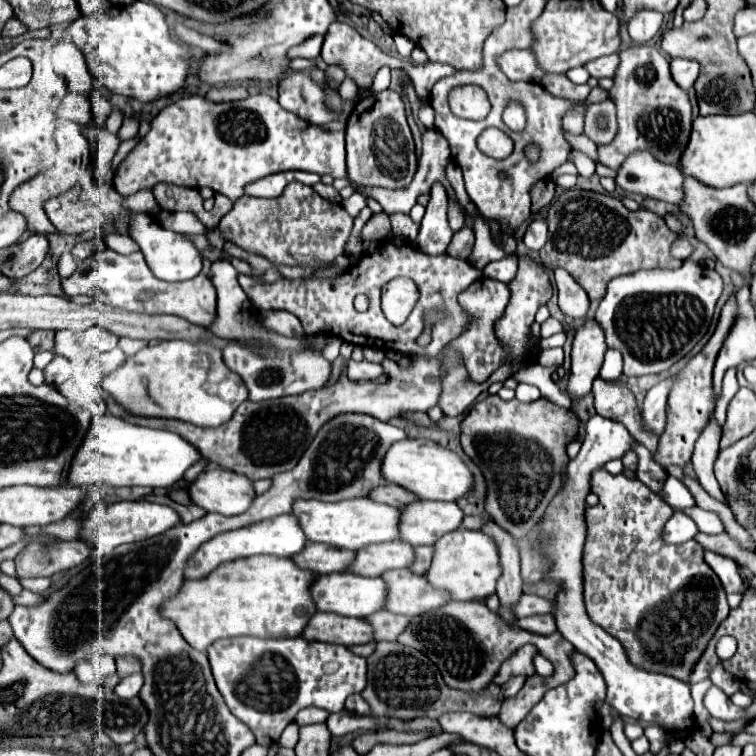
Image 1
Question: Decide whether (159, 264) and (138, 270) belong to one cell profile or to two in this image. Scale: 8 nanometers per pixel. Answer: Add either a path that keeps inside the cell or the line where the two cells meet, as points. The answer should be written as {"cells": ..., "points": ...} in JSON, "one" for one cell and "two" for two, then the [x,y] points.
{"cells":"two","points":[[141,251],[154,276],[166,282],[190,280],[190,278],[194,278],[194,276],[197,276],[202,271]]}

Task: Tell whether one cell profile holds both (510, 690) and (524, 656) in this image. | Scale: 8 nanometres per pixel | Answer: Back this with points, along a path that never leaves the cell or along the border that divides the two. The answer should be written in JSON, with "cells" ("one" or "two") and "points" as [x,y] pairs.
{"cells":"two","points":[[501,685],[503,683],[506,683],[508,680],[515,678],[516,676],[522,675],[525,676],[527,679]]}

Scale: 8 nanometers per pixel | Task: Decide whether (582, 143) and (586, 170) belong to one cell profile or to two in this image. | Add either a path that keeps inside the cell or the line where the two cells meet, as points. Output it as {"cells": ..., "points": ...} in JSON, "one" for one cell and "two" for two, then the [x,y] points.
{"cells":"two","points":[[571,148],[578,149],[580,150],[580,152],[587,154],[597,165]]}

